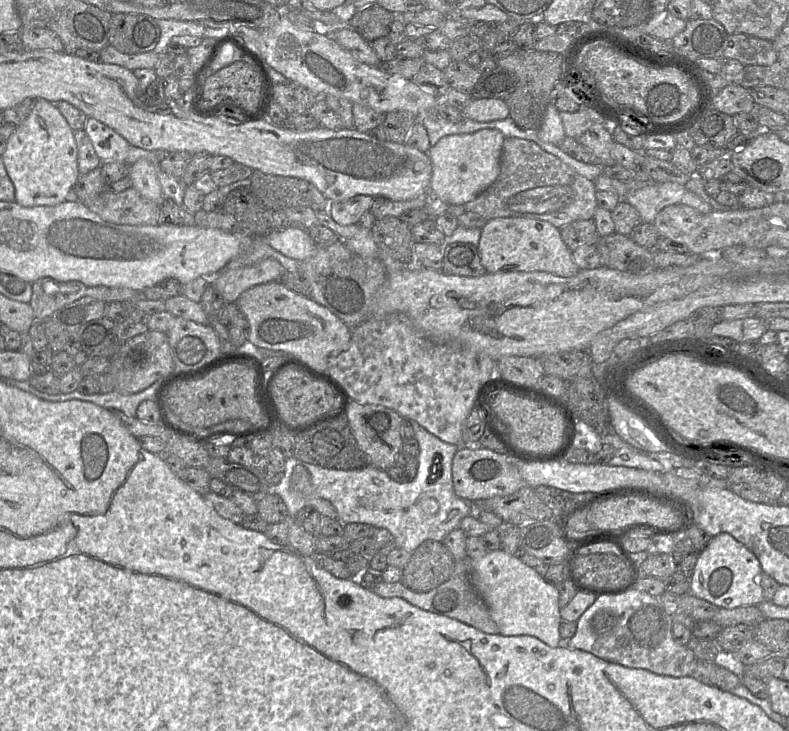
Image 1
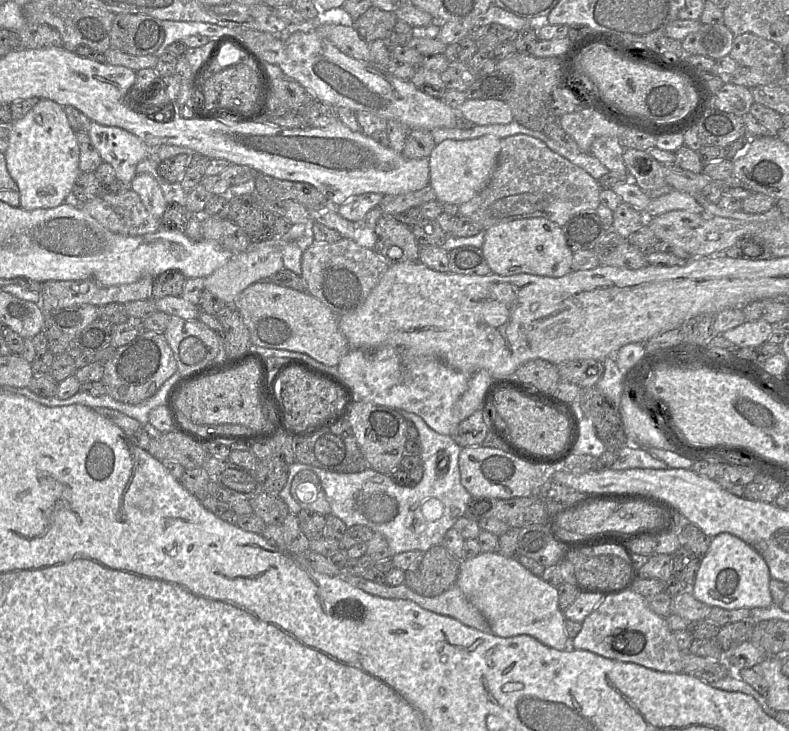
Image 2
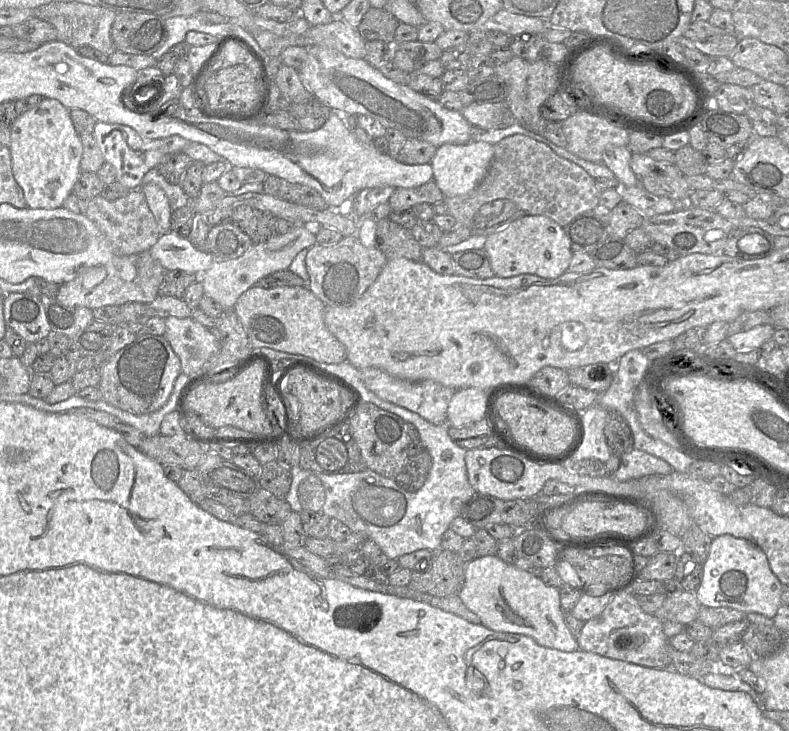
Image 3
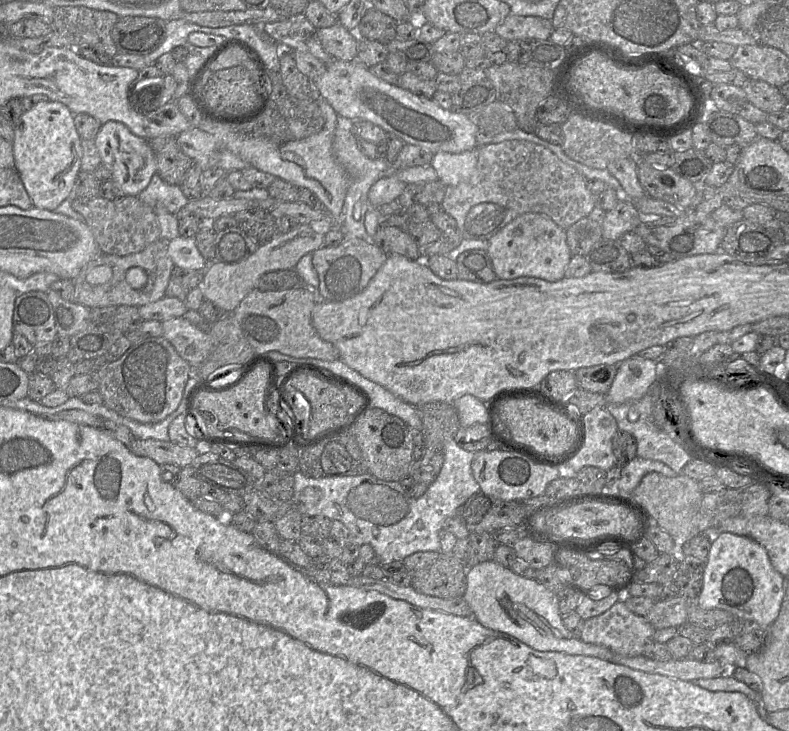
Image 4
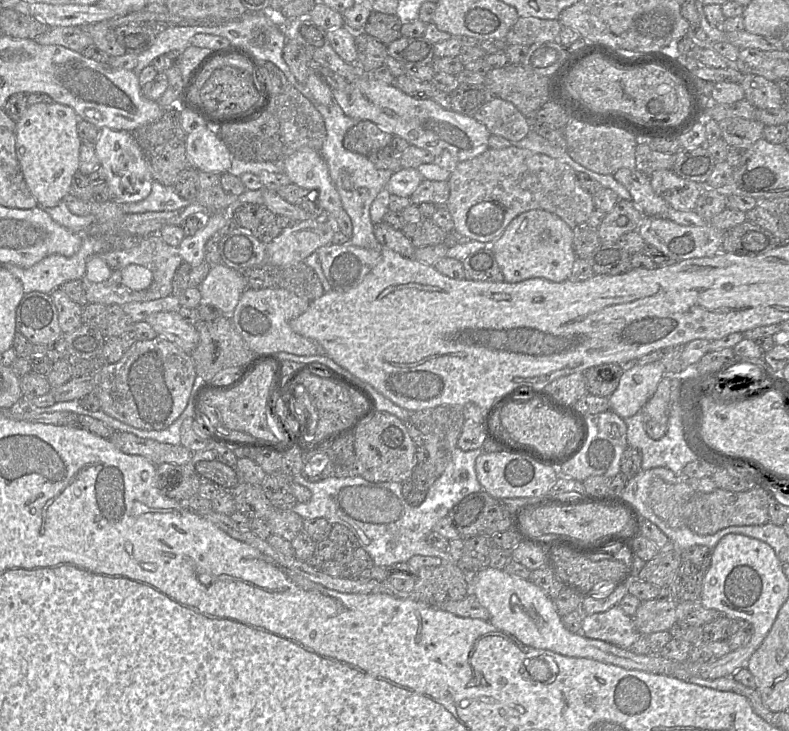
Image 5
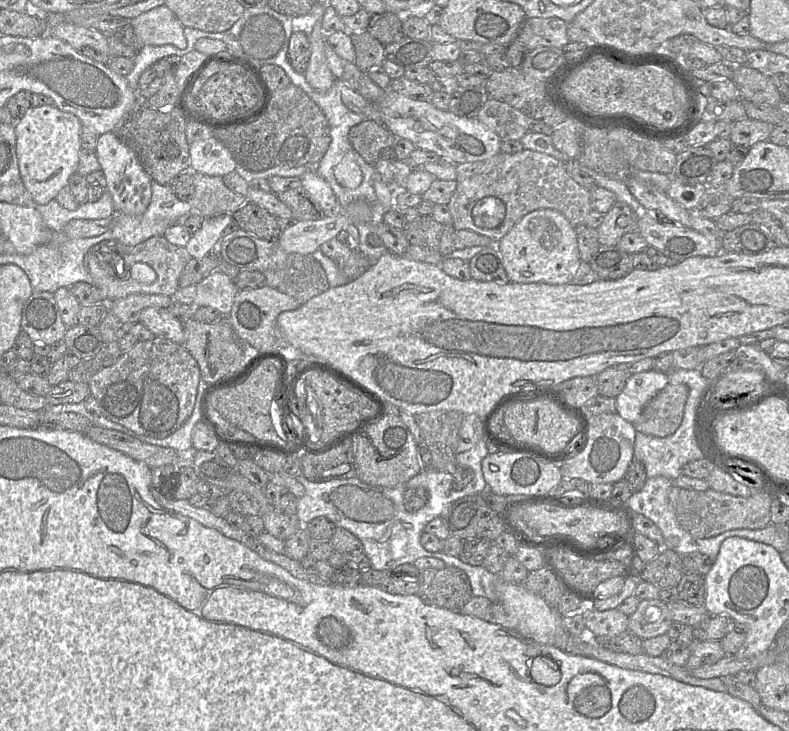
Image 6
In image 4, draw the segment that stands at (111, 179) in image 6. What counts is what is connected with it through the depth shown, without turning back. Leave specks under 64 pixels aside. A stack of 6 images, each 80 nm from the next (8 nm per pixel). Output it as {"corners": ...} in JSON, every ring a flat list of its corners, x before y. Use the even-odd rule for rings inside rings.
{"corners":[[116,121,101,125,94,139,102,163,110,170,112,181,121,196,138,196,156,173,156,159,149,141,133,134,128,127]]}

